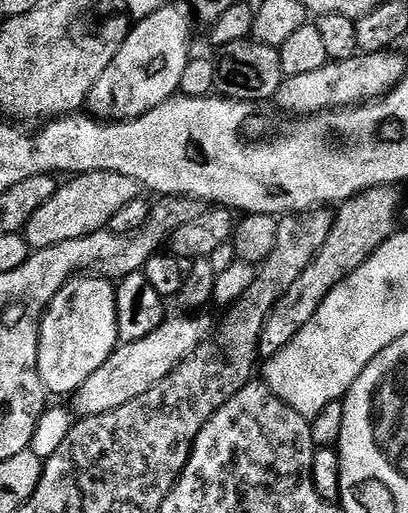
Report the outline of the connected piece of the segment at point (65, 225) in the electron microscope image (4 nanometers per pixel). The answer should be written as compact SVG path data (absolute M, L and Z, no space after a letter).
M82 173L65 181L68 182L65 185L63 182L56 194L46 199L46 203L42 203L24 225L22 235L28 241L29 250L54 247L58 243L77 241L91 233L107 230L114 215L142 193L142 186L137 181L117 173Z

